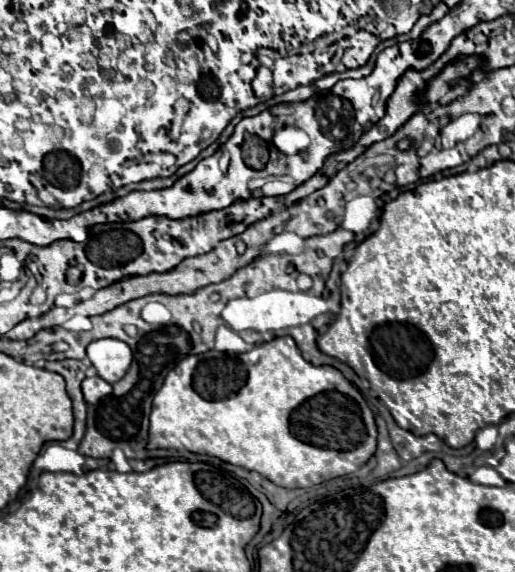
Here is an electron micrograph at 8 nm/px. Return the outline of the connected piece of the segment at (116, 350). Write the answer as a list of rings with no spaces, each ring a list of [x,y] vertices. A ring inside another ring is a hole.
[[[99,339],[87,347],[87,357],[107,383],[117,383],[133,361],[131,347],[119,339]]]

